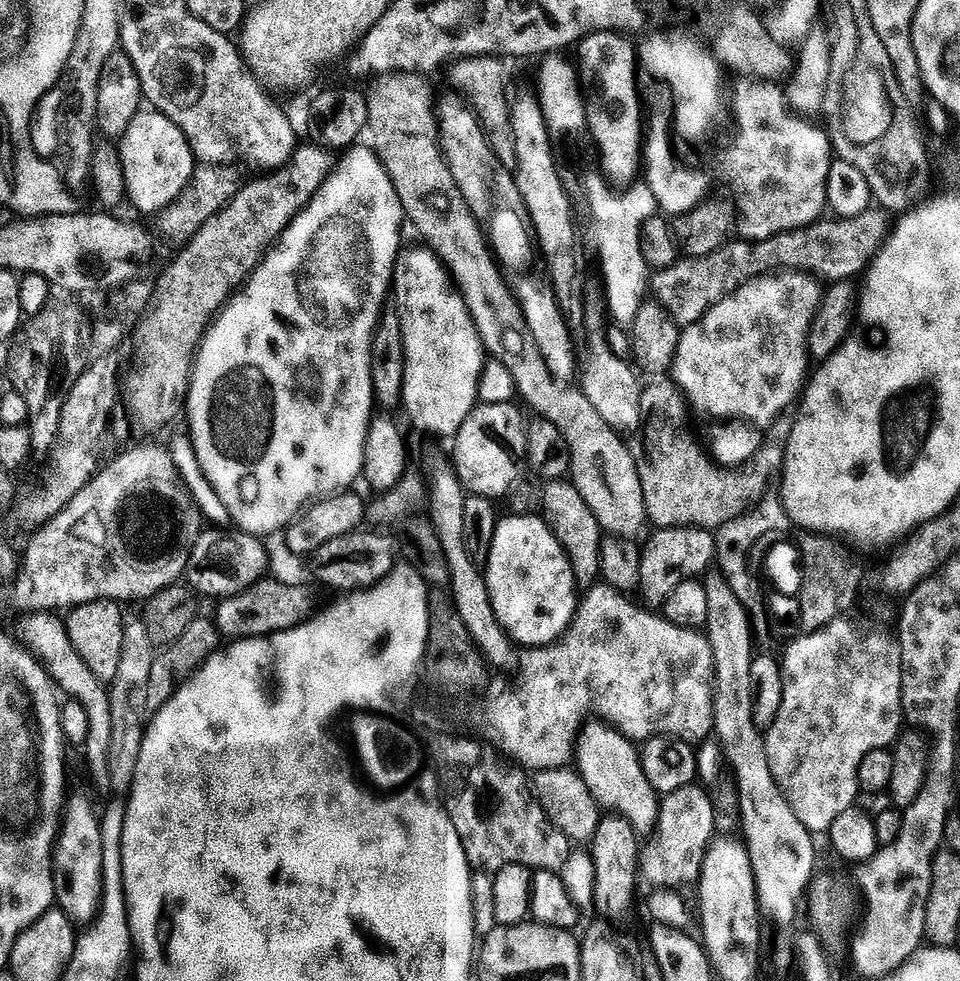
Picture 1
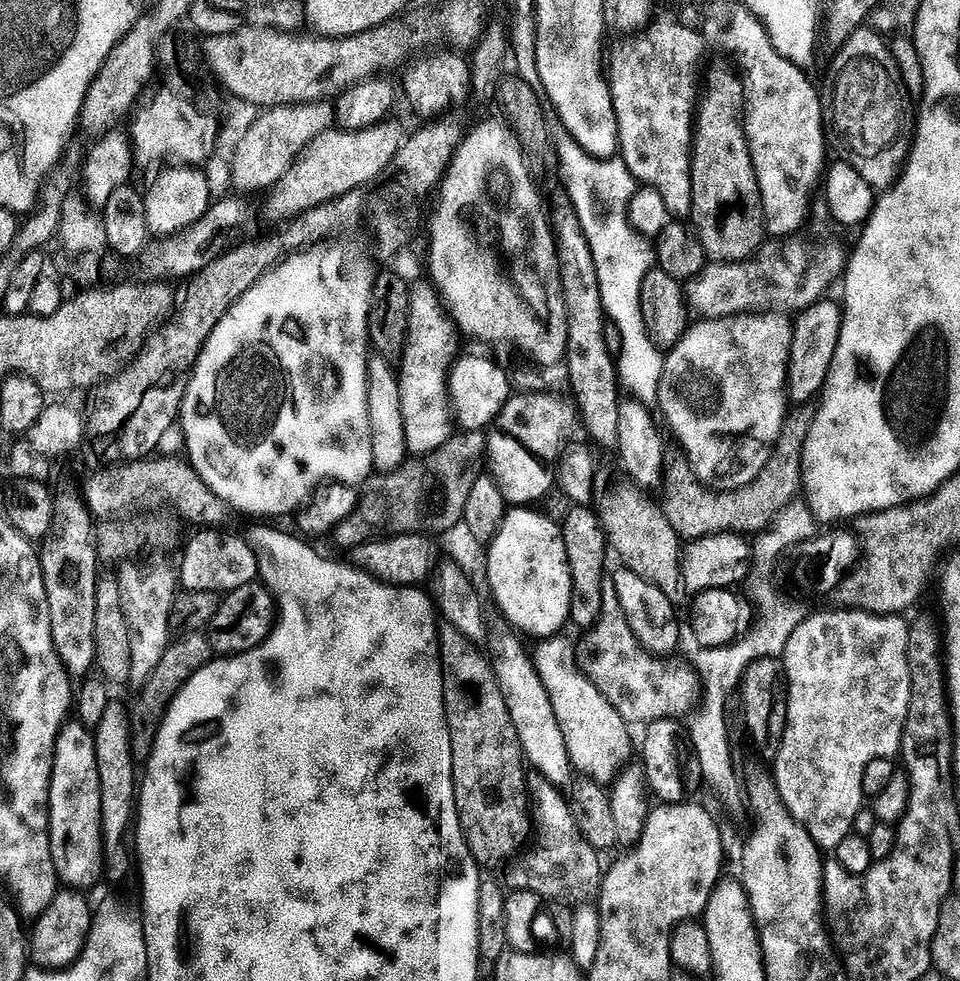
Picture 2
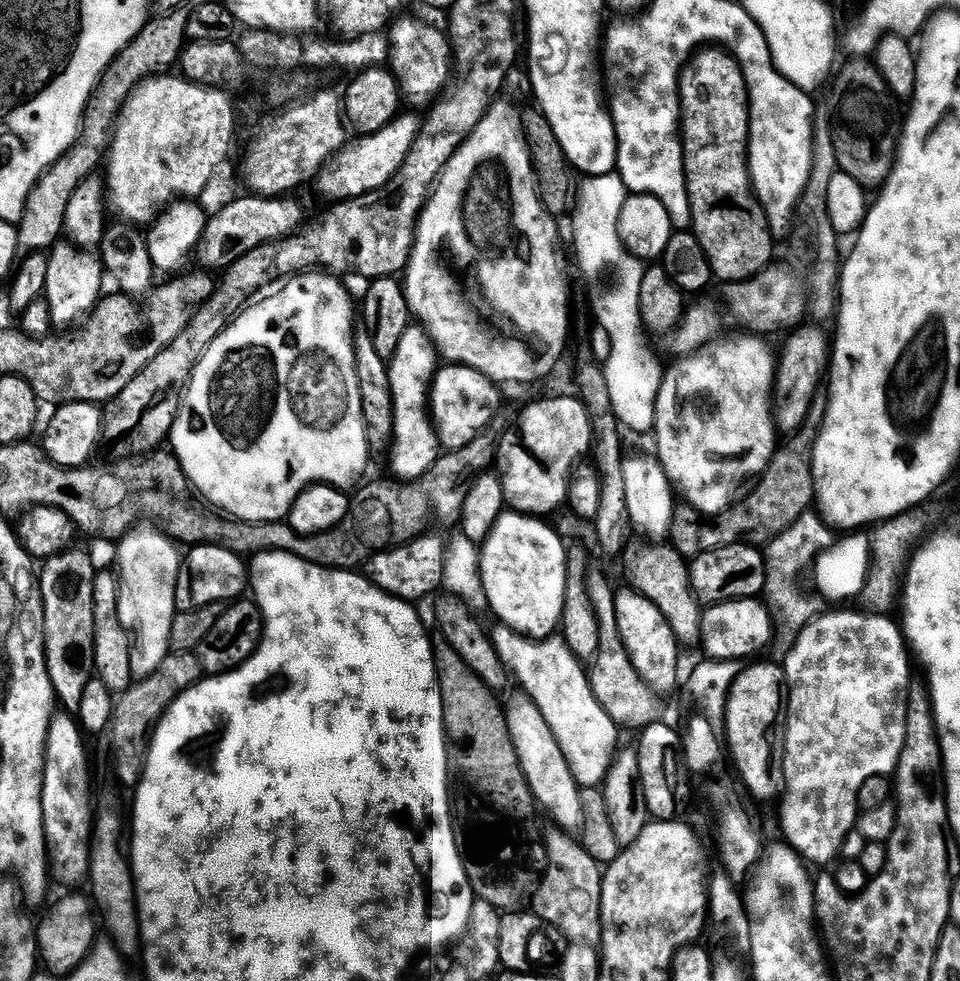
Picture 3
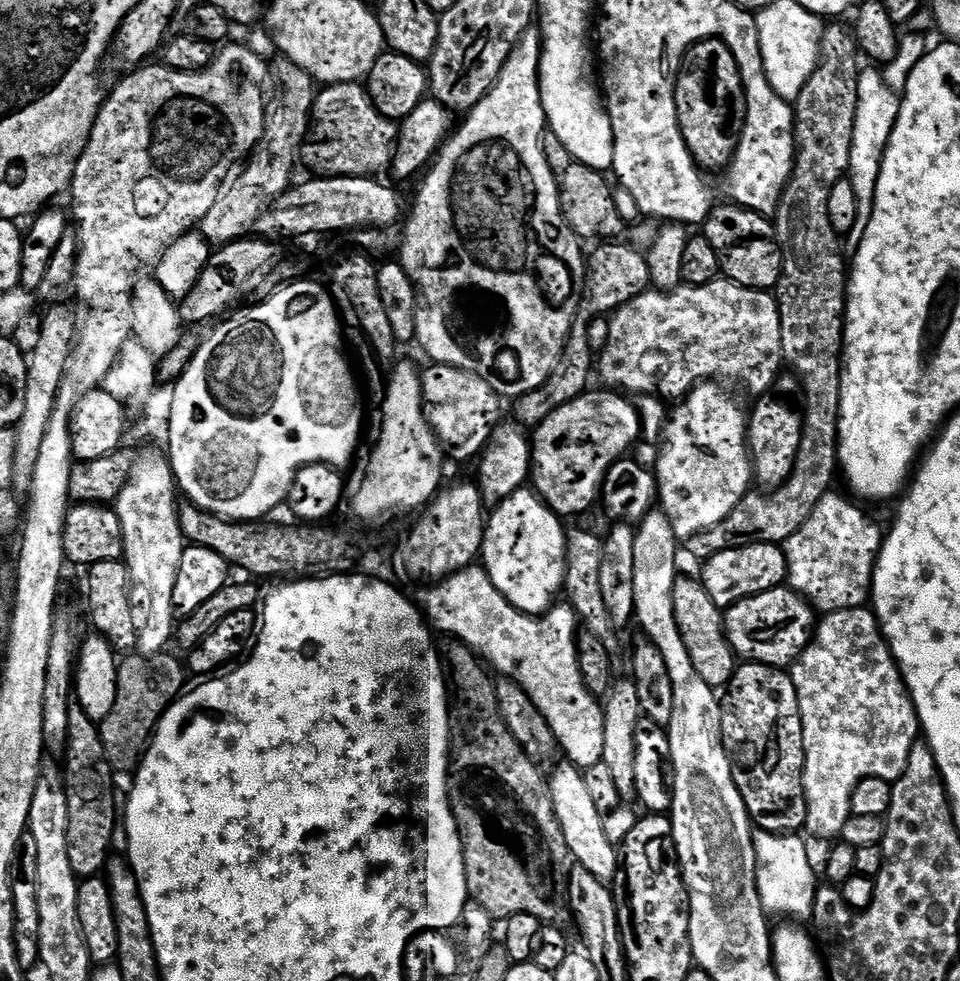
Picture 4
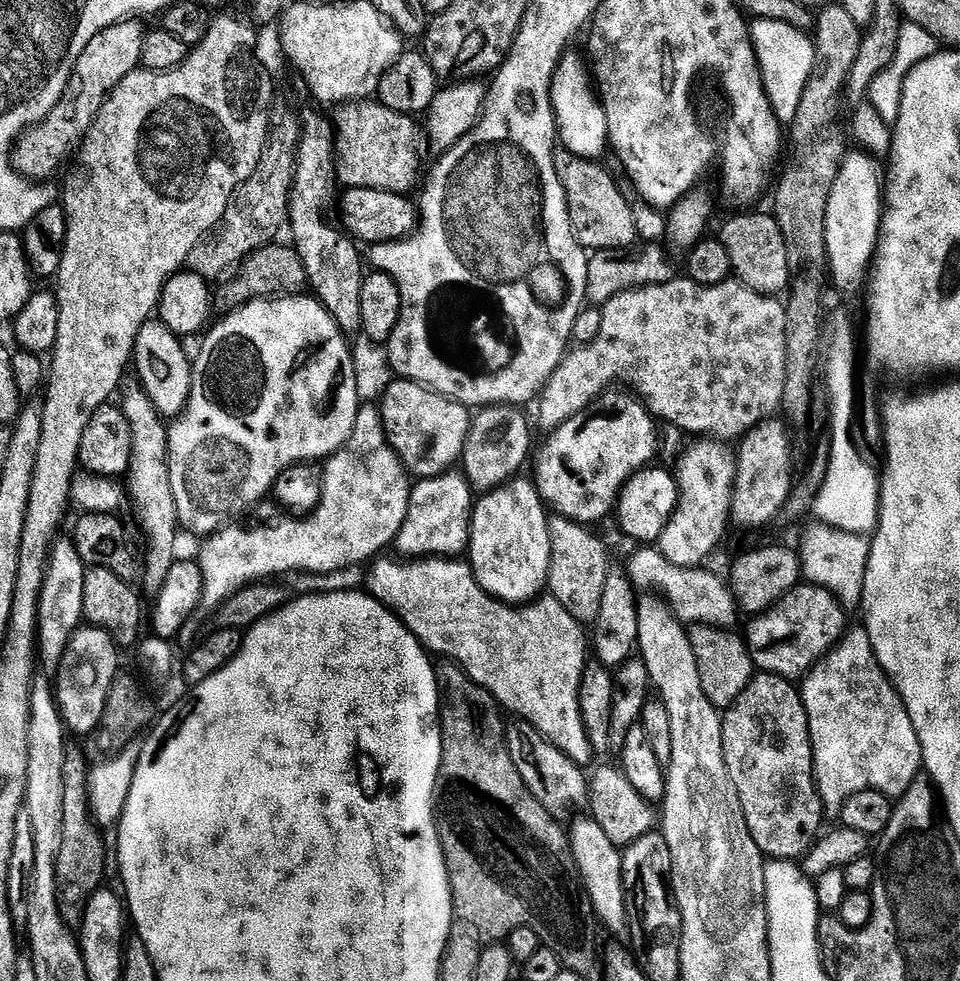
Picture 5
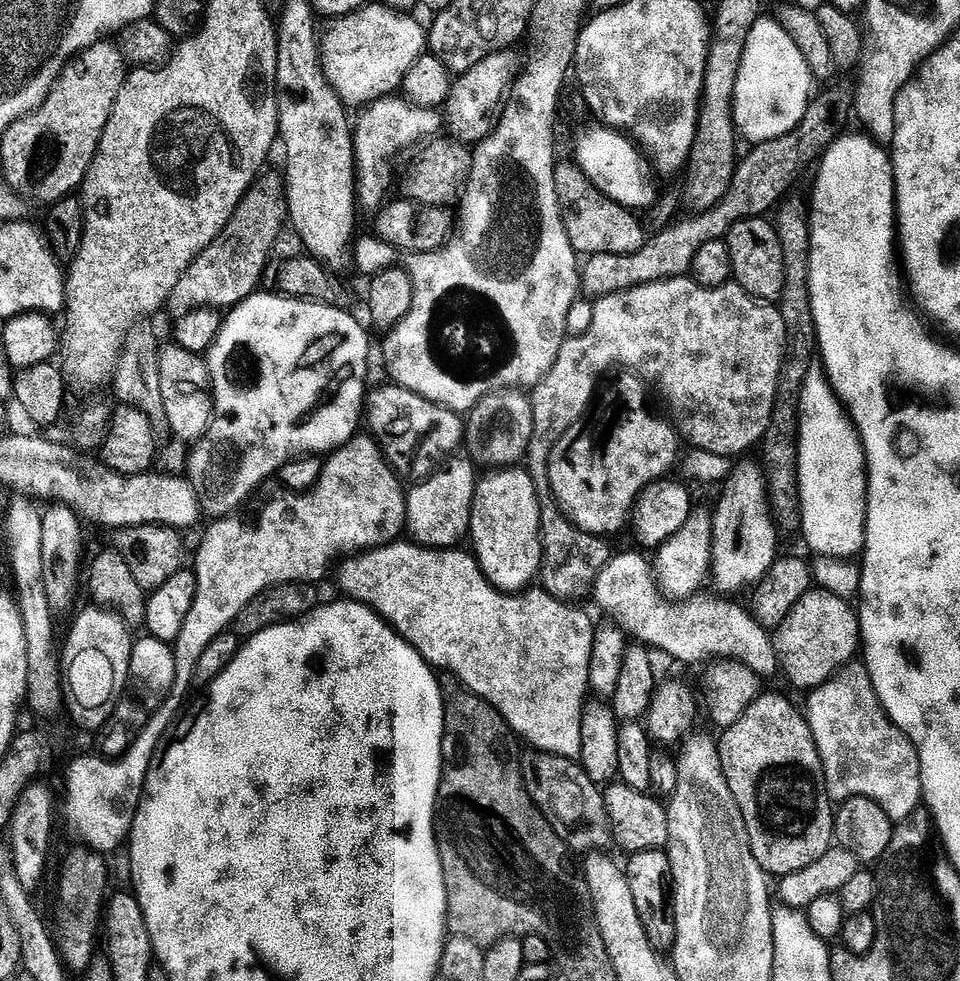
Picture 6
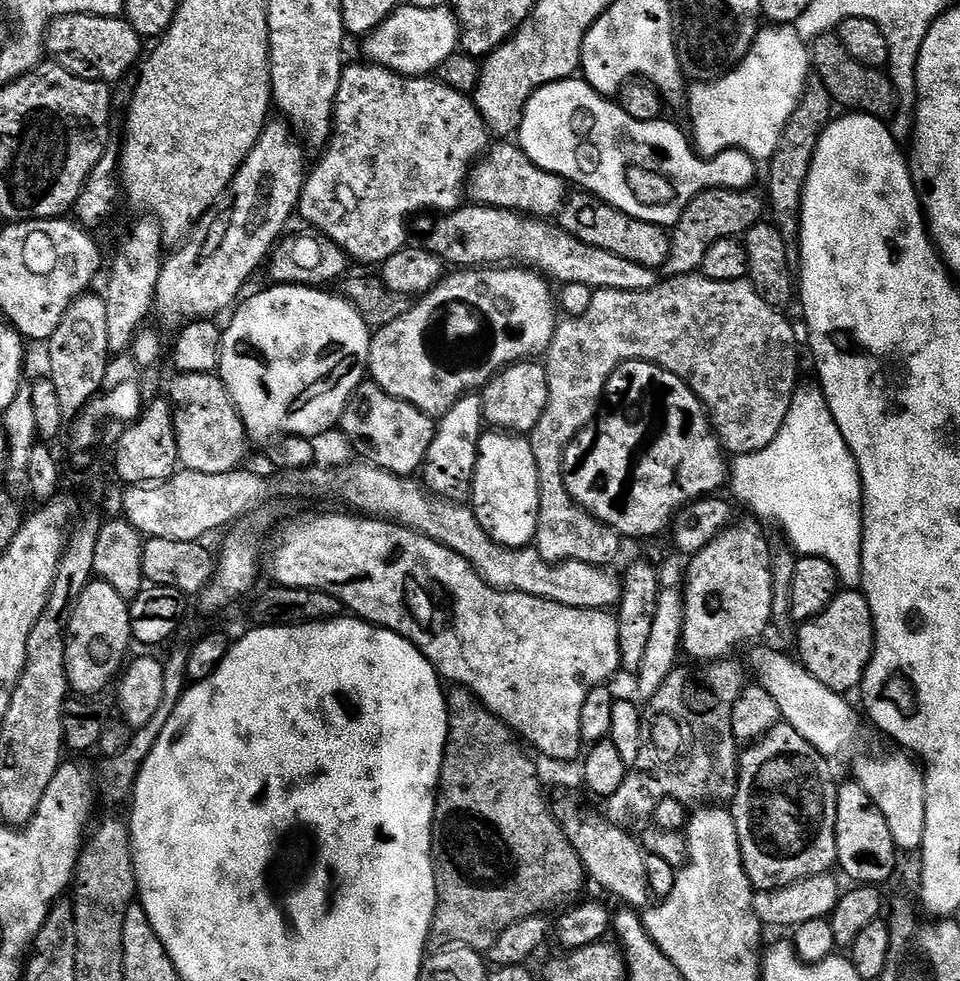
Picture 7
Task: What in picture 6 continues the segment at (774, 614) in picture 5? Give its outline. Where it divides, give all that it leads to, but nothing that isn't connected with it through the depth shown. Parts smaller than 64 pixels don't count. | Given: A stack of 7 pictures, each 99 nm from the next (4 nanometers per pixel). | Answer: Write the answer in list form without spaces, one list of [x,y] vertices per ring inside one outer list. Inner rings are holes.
[[[813,588],[795,604],[775,631],[774,639],[793,682],[813,690],[855,661],[853,658],[859,655],[862,646],[860,634],[859,611],[849,599],[823,588]]]

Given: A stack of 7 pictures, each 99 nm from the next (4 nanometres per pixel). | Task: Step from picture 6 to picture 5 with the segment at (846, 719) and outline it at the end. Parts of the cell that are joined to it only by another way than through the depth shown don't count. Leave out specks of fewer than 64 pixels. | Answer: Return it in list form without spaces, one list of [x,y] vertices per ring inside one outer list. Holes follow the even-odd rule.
[[[856,626],[846,631],[832,651],[804,676],[799,691],[809,718],[816,784],[825,813],[840,814],[852,795],[868,789],[876,789],[889,798],[899,798],[921,775],[924,755],[914,722],[910,722],[902,698],[882,670],[865,628]]]

